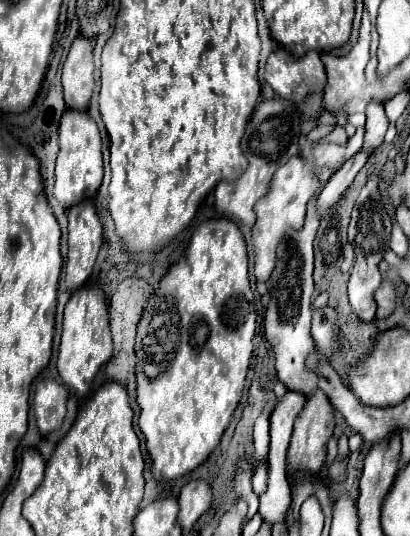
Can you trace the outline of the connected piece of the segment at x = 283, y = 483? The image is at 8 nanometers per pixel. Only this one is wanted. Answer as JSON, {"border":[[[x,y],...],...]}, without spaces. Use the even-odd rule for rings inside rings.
{"border":[[[286,393],[282,401],[276,405],[270,417],[270,487],[268,491],[288,491],[290,483],[286,477],[286,451],[288,441],[292,435],[294,419],[304,407],[306,397],[300,397],[300,393]]]}

